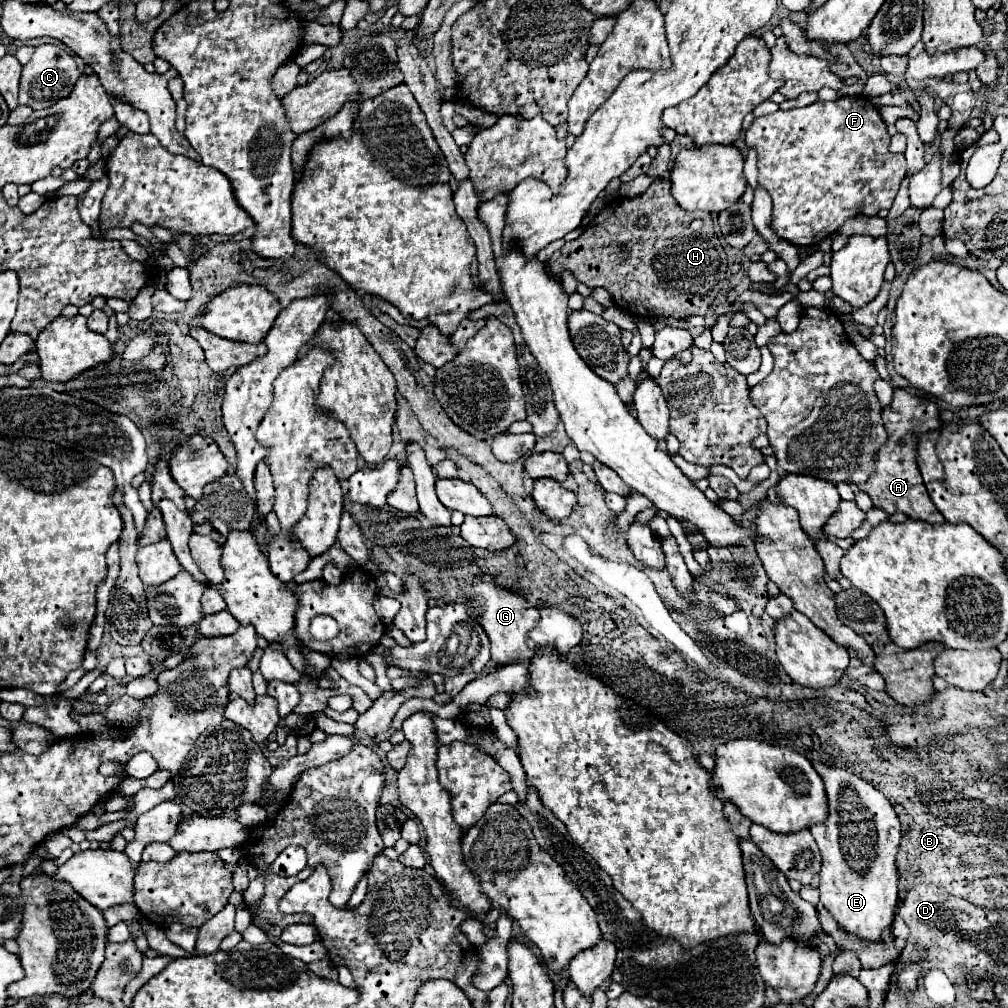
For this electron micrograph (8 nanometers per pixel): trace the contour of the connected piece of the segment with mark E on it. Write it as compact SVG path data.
M812 761L812 765L822 777L828 797L828 819L810 825L822 853L820 901L842 929L876 943L880 941L882 929L892 925L898 903L898 815L886 797L866 779L822 761Z

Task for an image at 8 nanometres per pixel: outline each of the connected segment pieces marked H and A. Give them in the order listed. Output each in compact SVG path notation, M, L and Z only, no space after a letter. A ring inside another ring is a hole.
M658 179L638 197L610 201L578 239L568 241L548 259L548 273L562 281L562 273L568 271L590 289L606 289L614 305L636 319L708 315L716 295L726 289L728 259L714 233L710 213L686 213L676 205L670 187L670 181ZM640 215L648 219L646 227L636 225ZM694 219L702 219L700 231L690 229ZM620 247L628 249L628 257L622 257Z
M894 387L892 403L884 407L882 421L888 433L888 441L880 447L880 453L876 453L876 469L860 489L870 495L872 505L876 509L886 511L888 515L892 515L894 511L902 511L910 519L920 519L926 523L944 523L944 517L932 503L916 465L916 443L920 435L926 433L930 427L940 427L936 405L922 403L922 399L906 393L900 387Z

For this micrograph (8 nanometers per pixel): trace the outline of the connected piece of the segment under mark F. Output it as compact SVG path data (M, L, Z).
M864 95L758 117L746 131L746 145L758 153L758 183L774 203L772 229L796 247L816 247L850 217L890 209L908 171L904 155L888 151L886 123Z

